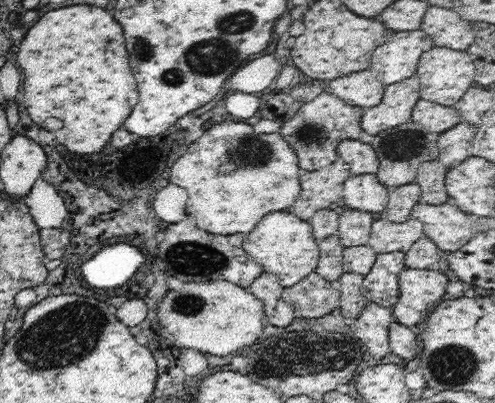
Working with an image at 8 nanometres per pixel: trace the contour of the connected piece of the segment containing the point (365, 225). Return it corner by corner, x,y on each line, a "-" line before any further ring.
349,209
339,214
337,235
342,246
357,247
368,244
373,222
372,213

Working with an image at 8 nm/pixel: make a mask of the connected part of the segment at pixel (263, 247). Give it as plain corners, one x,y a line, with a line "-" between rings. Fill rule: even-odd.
287,210
266,214
266,218
262,218
254,230
245,234
243,248
262,265
263,271
278,276
284,289
300,282
319,263
319,245
314,238
312,225

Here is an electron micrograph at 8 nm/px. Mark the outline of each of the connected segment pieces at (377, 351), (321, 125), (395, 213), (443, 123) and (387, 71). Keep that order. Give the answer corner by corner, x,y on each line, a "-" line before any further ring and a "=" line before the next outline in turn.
371,302
363,308
358,319
352,325
352,335
365,344
368,352
375,359
382,359
391,350
389,346
389,326
392,323
394,323
394,315
391,309
=
318,91
311,101
298,105
294,115
281,123
282,138
290,145
298,157
301,169
315,171
332,164
339,156
337,148
345,140
365,140
370,137
362,128
363,108
346,104
333,94
=
415,182
389,187
389,201
380,216
390,222
406,222
411,218
412,207
418,202
421,202
421,188
=
420,99
413,108
411,120
433,133
443,133
461,123
460,113
452,106
=
422,28
411,31
395,31
378,50
374,50
371,66
376,68
376,74
384,86
391,85
402,79
416,76
420,55
434,47
432,37

